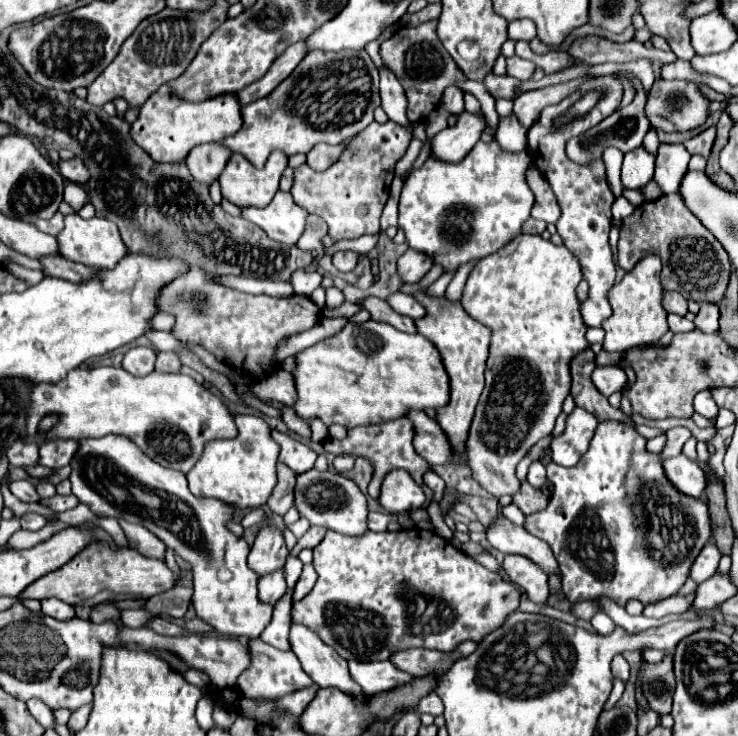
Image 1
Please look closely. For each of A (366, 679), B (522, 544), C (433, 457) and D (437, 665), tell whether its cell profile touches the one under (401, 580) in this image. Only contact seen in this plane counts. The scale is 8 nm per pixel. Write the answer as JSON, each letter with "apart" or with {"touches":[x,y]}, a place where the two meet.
{"A":{"touches":[367,661]},"B":"apart","C":"apart","D":{"touches":[424,648]}}

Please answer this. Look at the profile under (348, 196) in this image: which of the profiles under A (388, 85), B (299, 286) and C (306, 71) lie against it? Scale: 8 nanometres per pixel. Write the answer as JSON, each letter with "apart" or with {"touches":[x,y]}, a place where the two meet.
{"A":{"touches":[399,124]},"B":"apart","C":{"touches":[363,130]}}

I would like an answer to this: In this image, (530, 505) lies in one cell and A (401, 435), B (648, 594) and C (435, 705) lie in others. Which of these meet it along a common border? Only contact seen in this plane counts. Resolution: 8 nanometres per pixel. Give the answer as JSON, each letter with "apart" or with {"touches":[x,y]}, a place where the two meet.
{"A":"apart","B":{"touches":[540,509]},"C":"apart"}

